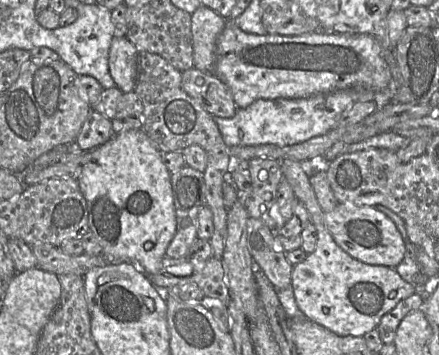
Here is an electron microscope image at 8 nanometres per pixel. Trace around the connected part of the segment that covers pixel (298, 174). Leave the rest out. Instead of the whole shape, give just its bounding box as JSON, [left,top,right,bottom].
[280,159,416,337]

